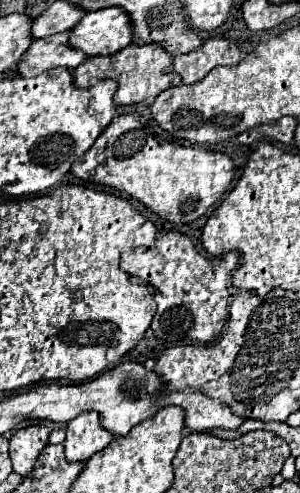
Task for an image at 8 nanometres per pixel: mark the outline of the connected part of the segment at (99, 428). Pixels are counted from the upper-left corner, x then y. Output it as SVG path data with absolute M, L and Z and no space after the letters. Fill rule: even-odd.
M82 412L66 428L66 460L86 462L92 454L104 450L112 438L114 436L100 424L98 412Z

